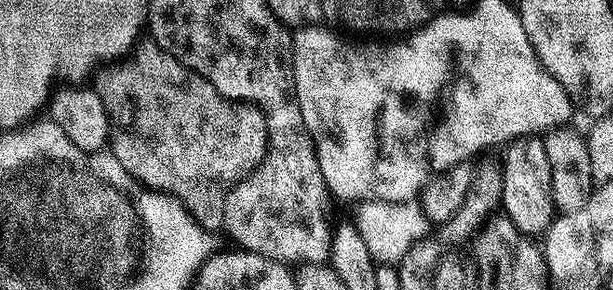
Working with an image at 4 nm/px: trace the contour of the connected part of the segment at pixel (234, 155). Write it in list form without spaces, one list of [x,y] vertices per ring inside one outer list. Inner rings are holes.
[[[149,37],[143,38],[133,48],[129,57],[123,58],[117,65],[106,70],[101,72],[101,74],[103,73],[102,80],[96,84],[96,90],[100,101],[103,102],[104,109],[109,115],[109,123],[112,128],[112,145],[114,143],[112,153],[118,159],[118,166],[123,167],[143,187],[151,191],[174,196],[175,199],[184,204],[190,216],[201,227],[205,227],[211,233],[217,232],[224,221],[224,201],[228,197],[228,193],[241,179],[247,179],[261,165],[262,159],[266,155],[266,118],[262,116],[262,110],[252,103],[226,99],[204,77],[200,77],[195,71],[190,71],[183,63],[176,61],[176,57],[172,57],[161,45],[155,43]]]

